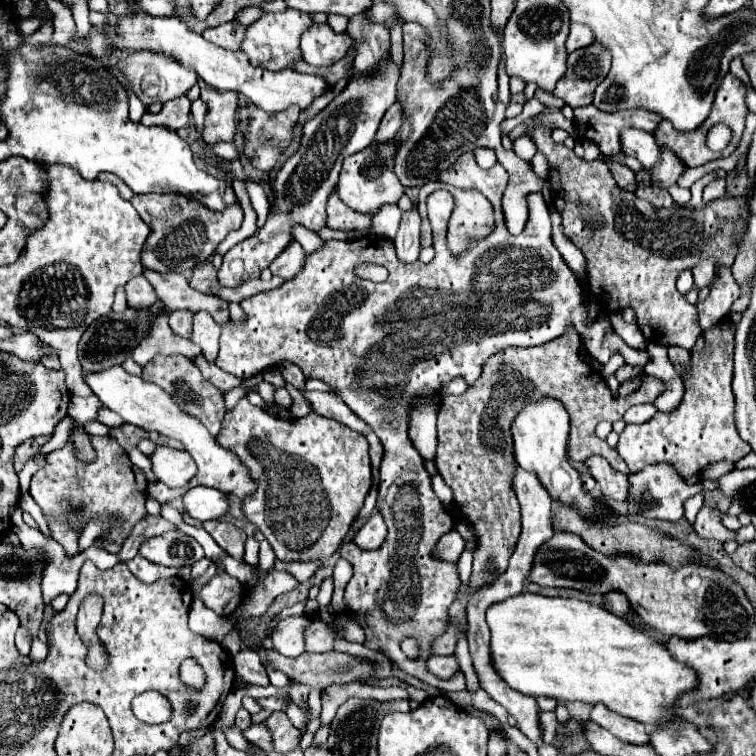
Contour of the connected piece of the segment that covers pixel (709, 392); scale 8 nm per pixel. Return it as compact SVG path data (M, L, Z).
M729 319L717 323L709 331L703 331L703 335L697 339L693 351L691 351L691 371L683 373L683 383L685 393L683 399L671 413L657 412L654 417L643 424L627 424L625 431L619 435L617 443L617 453L621 459L627 463L629 473L641 471L645 465L651 463L671 463L679 471L683 479L689 479L703 471L707 465L717 463L717 461L729 461L737 463L743 459L749 451L751 445L745 443L733 423L733 391L731 391L731 381L733 381L733 323Z

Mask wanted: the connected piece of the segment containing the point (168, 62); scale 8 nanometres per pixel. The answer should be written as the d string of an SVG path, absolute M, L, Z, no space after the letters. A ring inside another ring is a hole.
M133 53L133 57L123 57L119 61L119 69L123 71L125 79L131 83L133 91L137 93L137 97L145 103L165 103L169 99L181 97L185 95L195 83L197 83L197 75L189 73L189 69L181 69L181 65L177 65L177 61L173 61L171 57L161 57L157 53Z

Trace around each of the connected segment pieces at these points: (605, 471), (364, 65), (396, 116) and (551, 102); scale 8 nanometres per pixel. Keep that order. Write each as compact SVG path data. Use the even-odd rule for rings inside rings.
M595 455L587 461L589 465L589 473L597 479L597 483L601 485L601 491L605 497L611 497L615 501L627 501L629 497L629 477L625 473L615 471L607 459Z
M369 9L353 15L347 27L349 37L357 49L353 67L357 73L367 73L373 69L383 55L389 51L389 29L383 23L369 19Z
M393 103L387 109L387 113L385 113L385 117L383 117L381 125L379 125L375 141L389 141L389 139L393 139L397 135L397 131L401 129L401 125L403 125L403 105Z
M537 89L537 93L535 93L535 97L545 105L545 107L557 107L557 109L563 109L563 101L561 99L557 99L553 93L545 93L543 89Z

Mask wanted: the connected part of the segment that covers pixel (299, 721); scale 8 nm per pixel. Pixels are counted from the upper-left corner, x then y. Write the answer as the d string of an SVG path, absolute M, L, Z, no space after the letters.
M286 697L286 699L288 701L287 716L297 729L299 729L303 734L306 733L308 722L305 721L303 712L293 703L290 697Z

